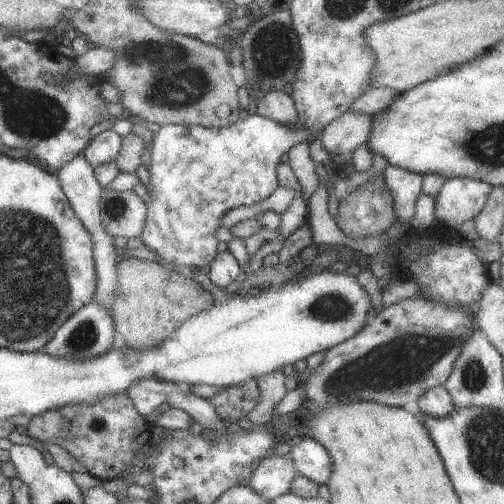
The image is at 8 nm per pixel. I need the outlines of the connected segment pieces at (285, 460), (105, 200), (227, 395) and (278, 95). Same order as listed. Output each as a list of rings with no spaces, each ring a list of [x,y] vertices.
[[[272,452],[268,457],[255,464],[246,484],[266,501],[275,500],[287,494],[298,474],[287,455],[278,456]]]
[[[102,187],[100,214],[106,234],[113,238],[136,238],[146,224],[147,205],[134,191],[120,191]]]
[[[247,381],[226,390],[220,390],[206,400],[216,408],[217,415],[222,420],[238,425],[238,422],[247,418],[248,414],[257,406],[259,389],[256,381]]]
[[[270,90],[270,92],[258,92],[257,113],[270,120],[290,124],[290,128],[296,124],[298,113],[292,97],[284,90]]]

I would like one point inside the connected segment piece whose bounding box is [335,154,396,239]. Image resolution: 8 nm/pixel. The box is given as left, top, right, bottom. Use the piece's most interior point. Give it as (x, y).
(367, 211)

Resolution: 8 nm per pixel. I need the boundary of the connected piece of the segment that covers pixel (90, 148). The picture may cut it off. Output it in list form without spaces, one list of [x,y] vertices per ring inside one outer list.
[[[104,127],[104,130],[92,138],[88,146],[84,148],[82,156],[94,168],[104,162],[112,162],[120,152],[122,137],[114,130]]]

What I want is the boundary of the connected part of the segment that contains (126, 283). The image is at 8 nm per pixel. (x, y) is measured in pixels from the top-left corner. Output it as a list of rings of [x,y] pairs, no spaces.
[[[121,256],[116,270],[118,284],[112,304],[114,338],[115,342],[128,344],[130,348],[146,350],[160,344],[188,318],[214,304],[212,292],[206,290],[191,274],[170,270],[158,262]]]

